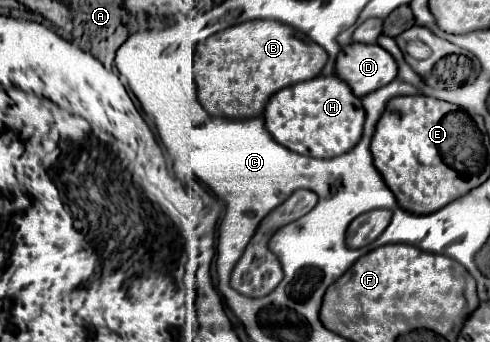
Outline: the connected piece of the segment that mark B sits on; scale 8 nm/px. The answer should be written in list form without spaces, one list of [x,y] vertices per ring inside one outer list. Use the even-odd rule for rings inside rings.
[[[271,19],[245,21],[211,35],[195,47],[193,71],[197,99],[215,117],[259,117],[271,95],[283,87],[319,77],[325,63],[327,51],[293,27]]]

